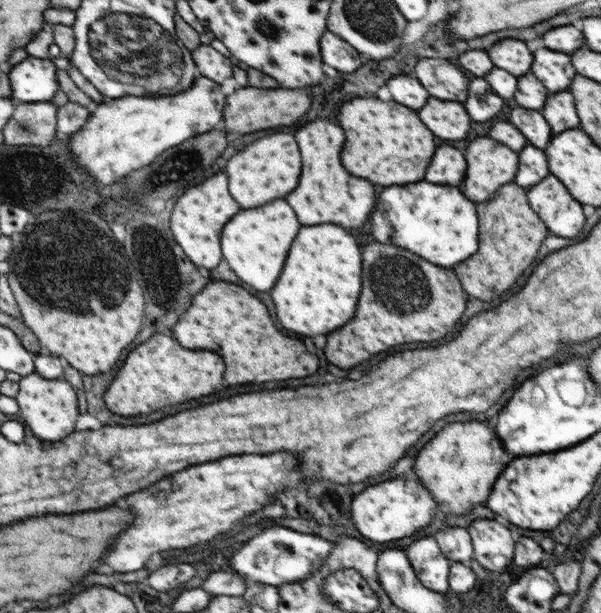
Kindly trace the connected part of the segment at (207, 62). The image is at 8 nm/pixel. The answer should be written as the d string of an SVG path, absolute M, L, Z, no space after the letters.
M209 45L198 46L192 52L192 58L199 71L199 75L205 76L221 84L225 79L233 75L234 64L229 57L221 55Z

